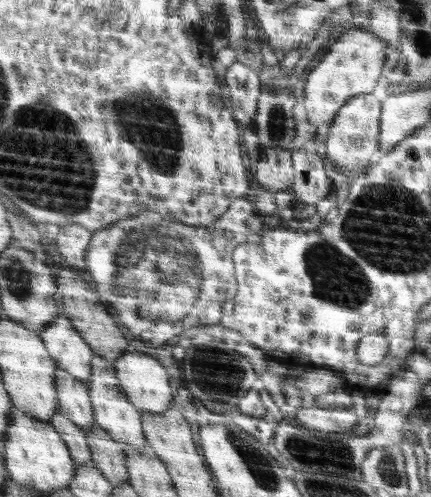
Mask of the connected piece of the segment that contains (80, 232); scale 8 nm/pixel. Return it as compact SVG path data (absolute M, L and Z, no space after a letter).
M68 225L68 227L60 227L58 237L56 237L56 245L60 249L60 255L76 267L84 267L84 259L86 259L86 249L90 246L91 238L94 233L88 231L87 227L80 225Z

